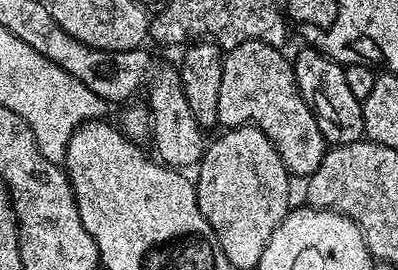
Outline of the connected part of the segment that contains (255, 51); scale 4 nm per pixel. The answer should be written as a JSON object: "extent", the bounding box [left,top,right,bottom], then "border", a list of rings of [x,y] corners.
{"extent":[217,41,329,179],"border":[[[243,41],[226,50],[221,95],[217,95],[218,124],[223,127],[256,125],[271,140],[277,155],[281,155],[287,172],[306,179],[321,167],[321,159],[329,146],[297,87],[295,66],[283,51],[264,41]]]}

